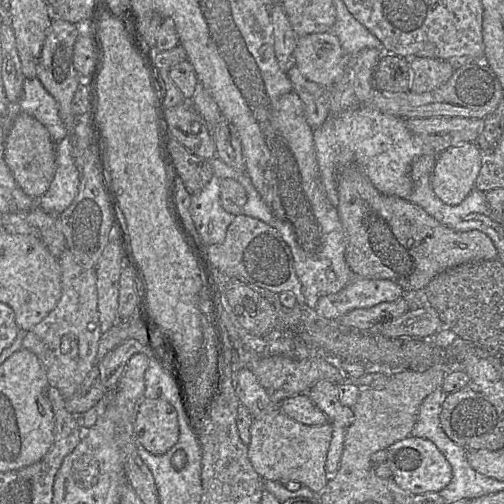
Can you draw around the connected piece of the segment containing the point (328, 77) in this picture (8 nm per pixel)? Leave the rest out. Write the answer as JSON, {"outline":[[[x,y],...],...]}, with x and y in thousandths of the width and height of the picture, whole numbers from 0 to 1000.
{"outline":[[[661,63],[591,73],[579,107],[581,129],[609,159],[651,175],[679,151],[687,115]]]}

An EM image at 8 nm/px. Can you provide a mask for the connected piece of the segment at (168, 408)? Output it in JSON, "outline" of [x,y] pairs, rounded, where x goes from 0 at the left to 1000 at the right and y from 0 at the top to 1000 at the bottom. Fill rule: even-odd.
{"outline":[[[284,790],[264,839],[272,885],[306,903],[321,903],[353,875],[355,841],[345,808],[331,796]]]}

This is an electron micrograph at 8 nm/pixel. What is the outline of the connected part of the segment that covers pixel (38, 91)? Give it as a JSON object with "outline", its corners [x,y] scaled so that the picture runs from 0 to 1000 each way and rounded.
{"outline":[[[75,155],[50,157],[46,192],[36,202],[20,204],[14,224],[4,228],[2,252],[8,260],[8,276],[30,234],[44,222],[65,230],[81,242],[95,258],[109,286],[135,268],[135,256],[117,230],[111,198]]]}

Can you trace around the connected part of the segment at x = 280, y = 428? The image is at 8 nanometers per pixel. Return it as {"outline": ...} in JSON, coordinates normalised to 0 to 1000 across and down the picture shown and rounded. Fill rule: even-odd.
{"outline":[[[554,812],[518,829],[504,829],[496,849],[492,909],[504,933],[524,952],[589,954],[633,980],[651,956],[647,907],[661,847],[657,839],[613,845],[593,839]]]}

